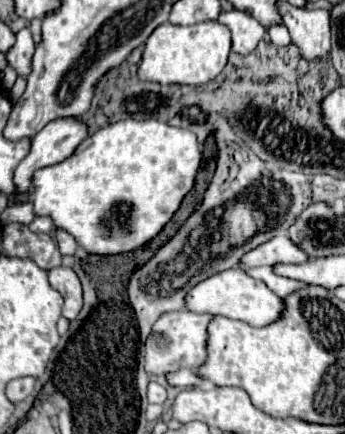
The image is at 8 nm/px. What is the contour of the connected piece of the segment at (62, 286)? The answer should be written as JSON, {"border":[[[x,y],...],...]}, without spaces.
{"border":[[[56,266],[48,272],[50,284],[64,296],[64,316],[68,320],[74,320],[78,312],[82,310],[82,286],[80,278],[72,268],[66,266]]]}

